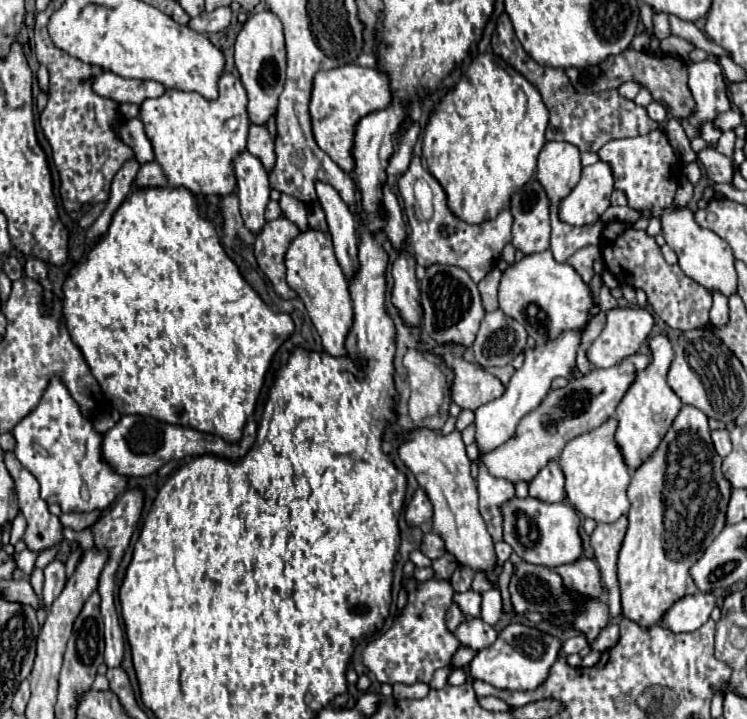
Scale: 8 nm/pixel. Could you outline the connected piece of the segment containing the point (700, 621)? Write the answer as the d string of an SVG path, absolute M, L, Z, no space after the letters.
M697 592L697 594L685 596L679 602L675 602L671 610L667 610L661 624L665 624L673 632L693 632L709 620L711 610L715 608L715 602L717 598L711 592L707 594Z

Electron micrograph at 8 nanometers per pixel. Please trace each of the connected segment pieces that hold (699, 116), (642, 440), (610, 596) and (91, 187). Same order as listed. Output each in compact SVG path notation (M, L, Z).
M709 56L707 60L701 60L701 62L689 62L689 90L695 98L697 108L695 108L695 114L681 124L687 136L695 138L699 136L697 132L699 122L713 120L719 114L731 110L727 82L725 82L721 64L717 62L715 56Z
M663 334L655 336L649 346L651 346L651 354L653 354L651 366L647 366L647 370L637 374L635 382L631 384L631 388L623 396L621 404L617 406L619 428L615 434L615 442L623 454L623 460L629 468L629 472L635 472L643 462L647 462L653 456L653 452L661 444L663 436L667 434L667 430L671 428L673 420L677 418L677 414L683 406L679 396L667 384L669 364L673 360L673 350L671 350L669 338Z
M627 516L619 518L613 524L597 524L591 534L591 548L595 552L595 560L603 574L603 584L607 586L607 604L611 616L621 614L619 602L619 582L617 582L617 554L627 530Z
M43 10L37 14L35 18L35 54L39 64L47 66L49 76L51 76L51 86L49 86L49 102L47 108L41 114L41 128L43 134L51 146L53 152L53 164L59 172L59 196L63 202L65 210L79 210L85 204L97 204L97 202L105 202L109 198L109 188L111 188L111 180L117 174L117 170L129 160L133 158L133 150L129 146L125 146L123 142L119 142L119 138L113 132L113 124L117 122L117 104L111 102L109 98L101 98L91 90L91 84L81 84L83 80L87 82L91 76L99 74L101 68L97 66L89 66L77 58L71 58L69 54L61 52L59 48L53 46L49 34L47 34L47 22L49 16L53 14L53 10Z

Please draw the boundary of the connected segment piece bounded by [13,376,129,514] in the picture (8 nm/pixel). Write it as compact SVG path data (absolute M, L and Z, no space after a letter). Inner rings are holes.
M59 376L49 380L41 402L13 428L13 436L15 456L37 478L41 498L45 502L57 502L63 514L105 510L129 486L129 478L115 472L105 462L101 450L103 434L93 428L91 420L81 412L79 404L71 398ZM83 488L89 496L81 496Z

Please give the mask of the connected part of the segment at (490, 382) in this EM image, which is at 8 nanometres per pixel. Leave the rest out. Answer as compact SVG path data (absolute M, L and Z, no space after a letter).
M437 346L433 348L443 356L445 364L455 372L451 396L453 402L465 410L477 410L479 406L499 398L503 394L503 384L485 370L479 370L477 364L471 364L463 358L463 346Z

